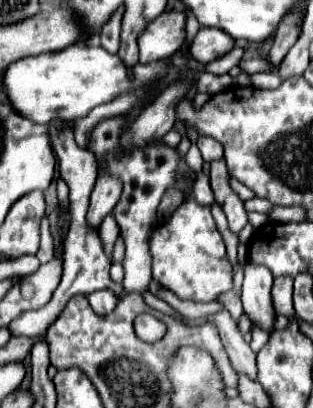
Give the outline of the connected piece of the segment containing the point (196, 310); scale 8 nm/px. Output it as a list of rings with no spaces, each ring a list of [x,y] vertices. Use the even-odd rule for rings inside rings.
[[[154,280],[150,282],[150,292],[154,294],[154,296],[158,296],[158,298],[162,298],[164,302],[168,302],[176,312],[180,312],[182,316],[186,316],[186,318],[190,318],[190,320],[206,320],[208,316],[212,316],[212,314],[216,314],[216,312],[220,312],[220,310],[224,310],[224,306],[222,306],[222,302],[218,302],[218,300],[214,300],[214,302],[210,302],[210,304],[194,304],[194,302],[180,302],[170,290],[164,290],[162,286],[158,286]]]

